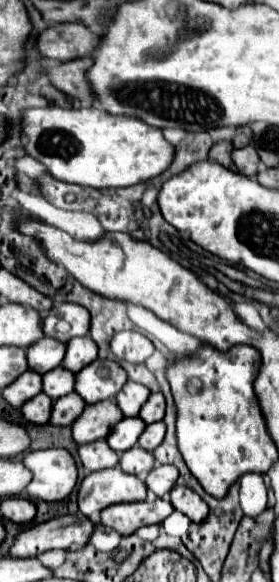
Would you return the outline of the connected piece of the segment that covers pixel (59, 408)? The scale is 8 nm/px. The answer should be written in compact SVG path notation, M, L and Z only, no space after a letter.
M71 392L71 394L67 394L67 396L53 402L49 424L53 424L53 426L71 426L79 418L83 408L85 408L83 398L79 398L79 394L75 394L75 392Z

